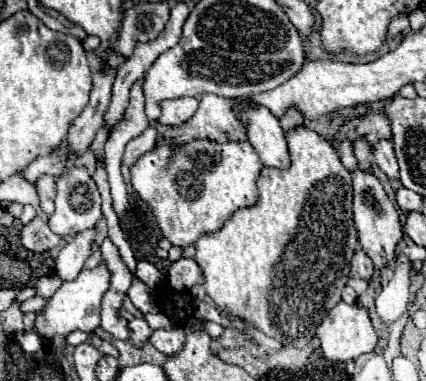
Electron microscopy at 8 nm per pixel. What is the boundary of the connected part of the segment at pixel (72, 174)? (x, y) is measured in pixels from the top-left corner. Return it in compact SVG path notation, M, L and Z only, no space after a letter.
M73 165L57 177L55 185L57 185L55 213L49 217L49 227L65 239L75 237L79 231L95 227L95 223L101 219L101 195L87 169Z

